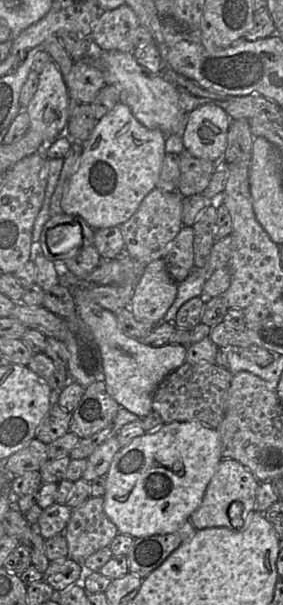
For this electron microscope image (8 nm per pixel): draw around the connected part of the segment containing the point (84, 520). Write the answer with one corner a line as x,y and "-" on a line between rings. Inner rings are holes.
90,496
82,505
71,509
71,516
63,534
68,544
68,558
84,563
90,555
109,546
119,532
104,512
104,498

